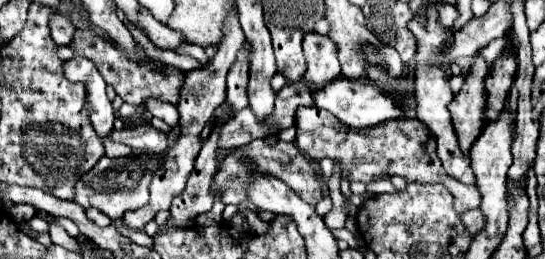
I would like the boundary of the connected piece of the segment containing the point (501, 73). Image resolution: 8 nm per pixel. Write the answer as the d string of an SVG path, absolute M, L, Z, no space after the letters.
M503 57L503 59L499 59L499 61L493 63L491 73L489 73L487 81L485 81L487 97L489 97L485 121L497 117L497 113L503 109L505 99L507 99L507 93L509 93L509 89L513 85L515 71L517 71L515 57Z

